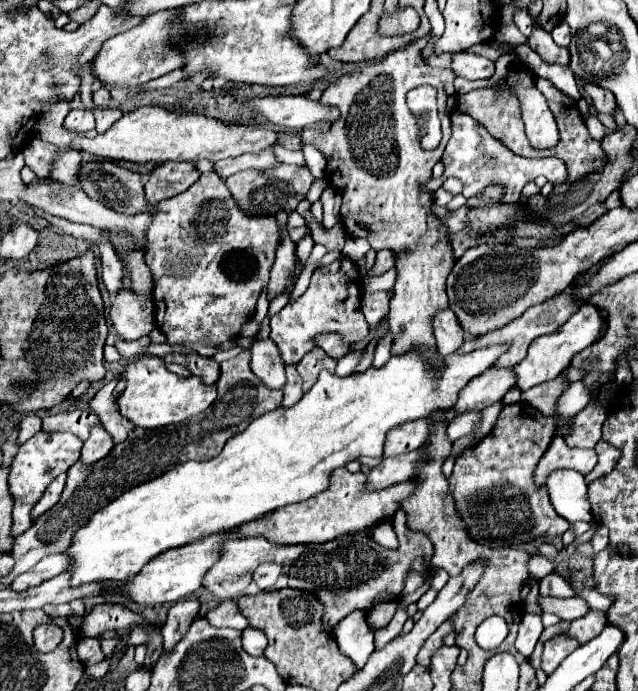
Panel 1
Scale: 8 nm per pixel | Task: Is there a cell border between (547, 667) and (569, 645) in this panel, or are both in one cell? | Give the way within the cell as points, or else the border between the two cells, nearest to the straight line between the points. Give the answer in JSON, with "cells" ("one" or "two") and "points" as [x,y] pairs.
{"cells":"one","points":[[558,653]]}

